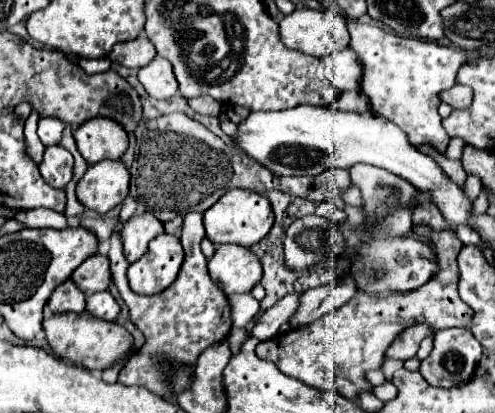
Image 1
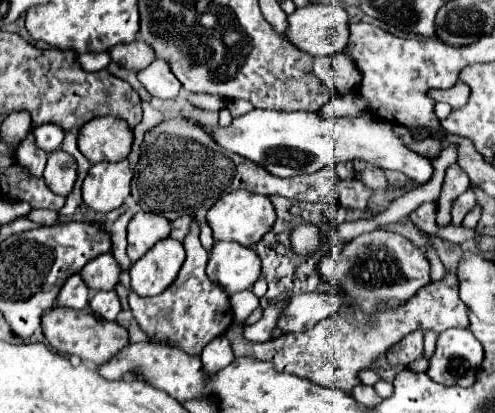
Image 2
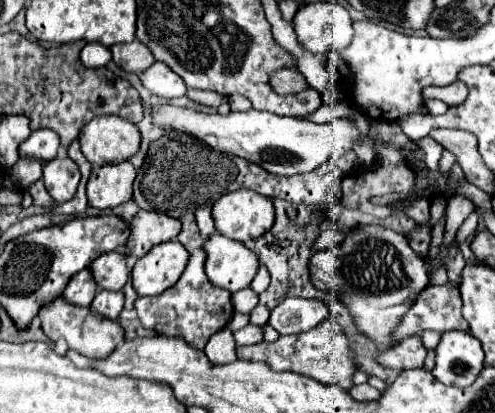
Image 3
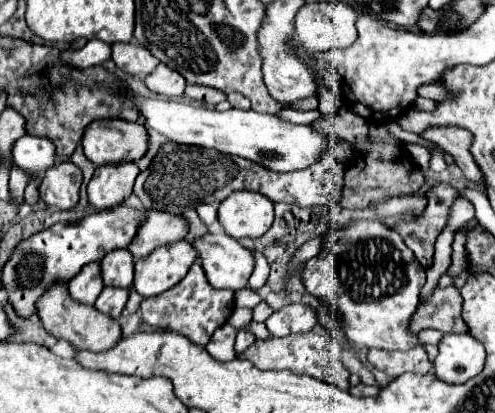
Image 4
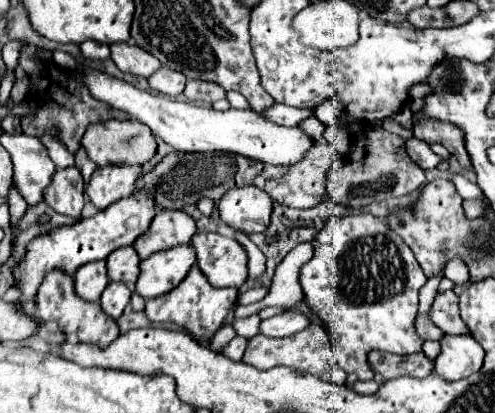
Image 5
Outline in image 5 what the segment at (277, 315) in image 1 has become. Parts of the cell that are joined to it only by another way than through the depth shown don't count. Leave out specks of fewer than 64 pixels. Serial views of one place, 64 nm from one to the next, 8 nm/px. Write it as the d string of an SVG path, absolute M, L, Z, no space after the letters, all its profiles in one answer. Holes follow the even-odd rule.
M236 336L236 338L228 344L228 348L224 348L224 356L230 358L230 360L242 360L242 354L244 354L246 346L248 346L248 338Z

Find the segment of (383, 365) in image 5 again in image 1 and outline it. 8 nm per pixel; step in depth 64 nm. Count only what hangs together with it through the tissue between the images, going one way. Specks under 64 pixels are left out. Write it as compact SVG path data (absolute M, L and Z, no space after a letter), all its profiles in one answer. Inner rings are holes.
M414 324L412 328L406 328L404 334L400 334L386 350L388 358L396 358L396 360L408 360L414 358L418 352L418 346L424 338L432 336L432 328L428 328L428 324Z

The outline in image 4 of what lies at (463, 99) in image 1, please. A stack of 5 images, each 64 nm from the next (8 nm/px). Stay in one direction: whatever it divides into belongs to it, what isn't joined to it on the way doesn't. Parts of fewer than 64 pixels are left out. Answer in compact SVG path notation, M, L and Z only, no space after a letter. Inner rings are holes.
M440 82L436 84L426 84L426 86L420 86L418 88L418 96L424 96L424 98L432 98L432 100L444 100L444 98L450 98L450 90L446 90Z

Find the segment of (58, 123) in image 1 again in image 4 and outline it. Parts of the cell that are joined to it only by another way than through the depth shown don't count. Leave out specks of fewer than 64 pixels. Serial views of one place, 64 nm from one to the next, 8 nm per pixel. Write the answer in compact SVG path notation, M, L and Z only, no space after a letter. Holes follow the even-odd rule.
M26 134L20 140L16 140L16 144L12 148L12 156L14 156L16 166L24 168L26 172L30 172L34 176L34 180L26 186L26 192L24 192L24 202L32 206L38 202L36 188L40 184L40 176L46 172L46 168L56 164L56 146L46 136L28 136Z

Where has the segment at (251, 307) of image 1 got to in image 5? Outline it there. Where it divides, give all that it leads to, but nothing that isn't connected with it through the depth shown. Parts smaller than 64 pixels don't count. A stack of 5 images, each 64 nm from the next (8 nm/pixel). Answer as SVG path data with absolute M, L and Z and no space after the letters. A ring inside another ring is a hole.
M256 286L256 288L250 288L244 294L240 294L238 302L240 304L254 304L254 302L260 302L264 296L266 296L266 290L262 286Z

